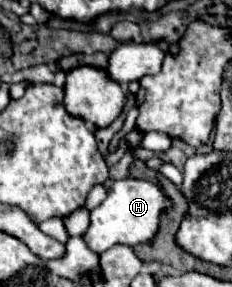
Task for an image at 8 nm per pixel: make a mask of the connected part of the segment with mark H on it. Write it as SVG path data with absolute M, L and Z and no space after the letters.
M134 177L114 181L114 185L108 189L108 197L90 211L90 225L82 235L82 239L98 255L114 245L134 247L138 243L148 243L158 231L160 213L168 209L168 205L170 199L150 181L142 181Z

